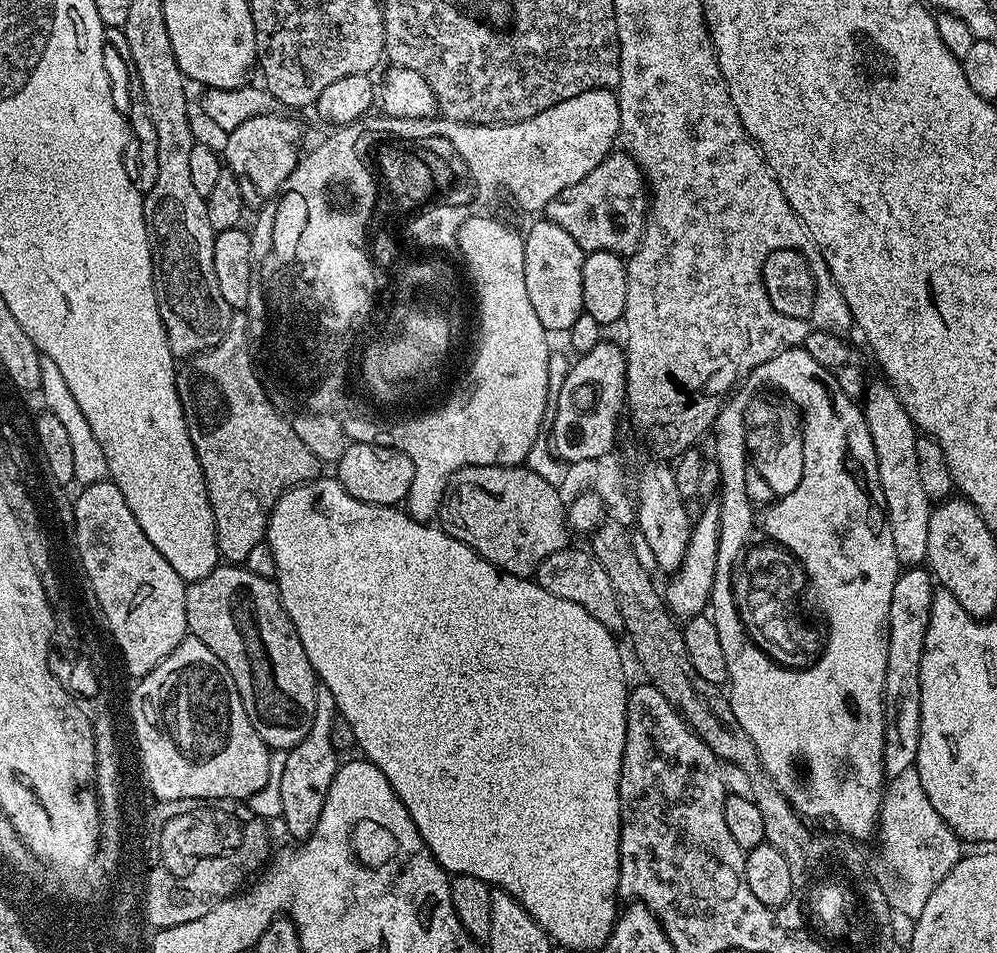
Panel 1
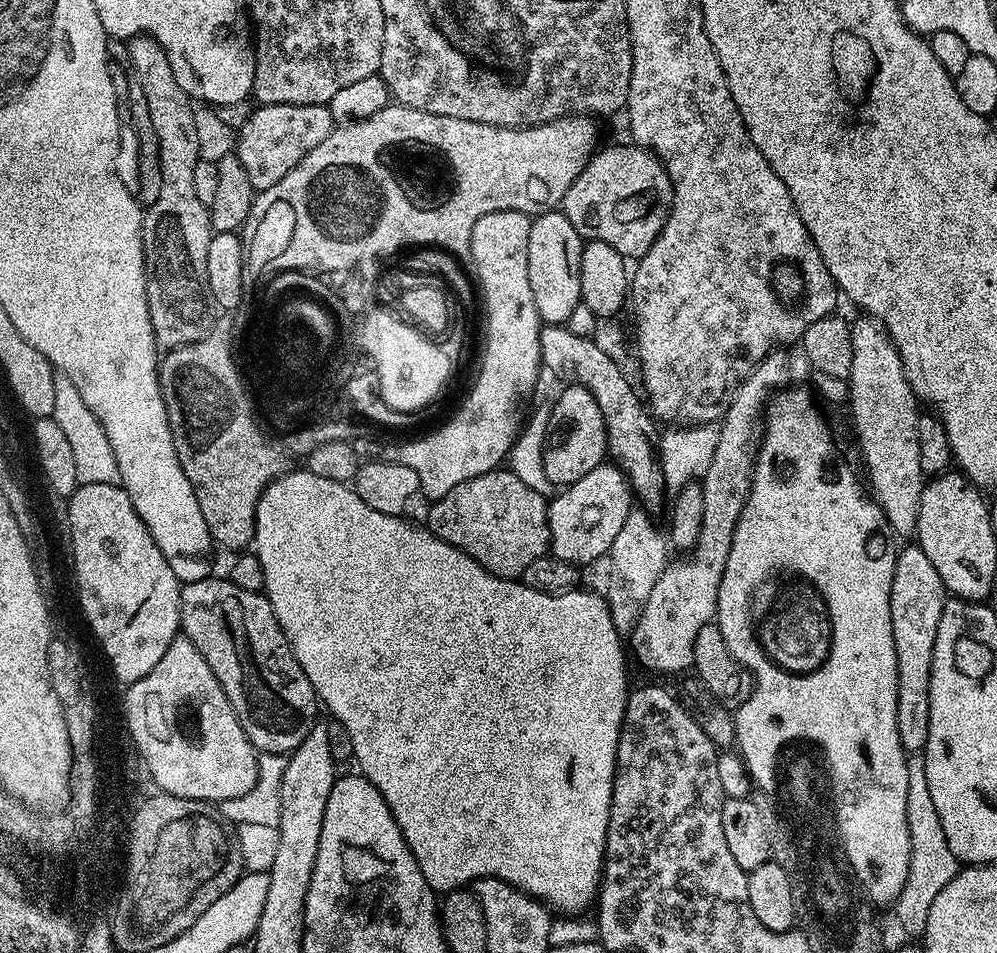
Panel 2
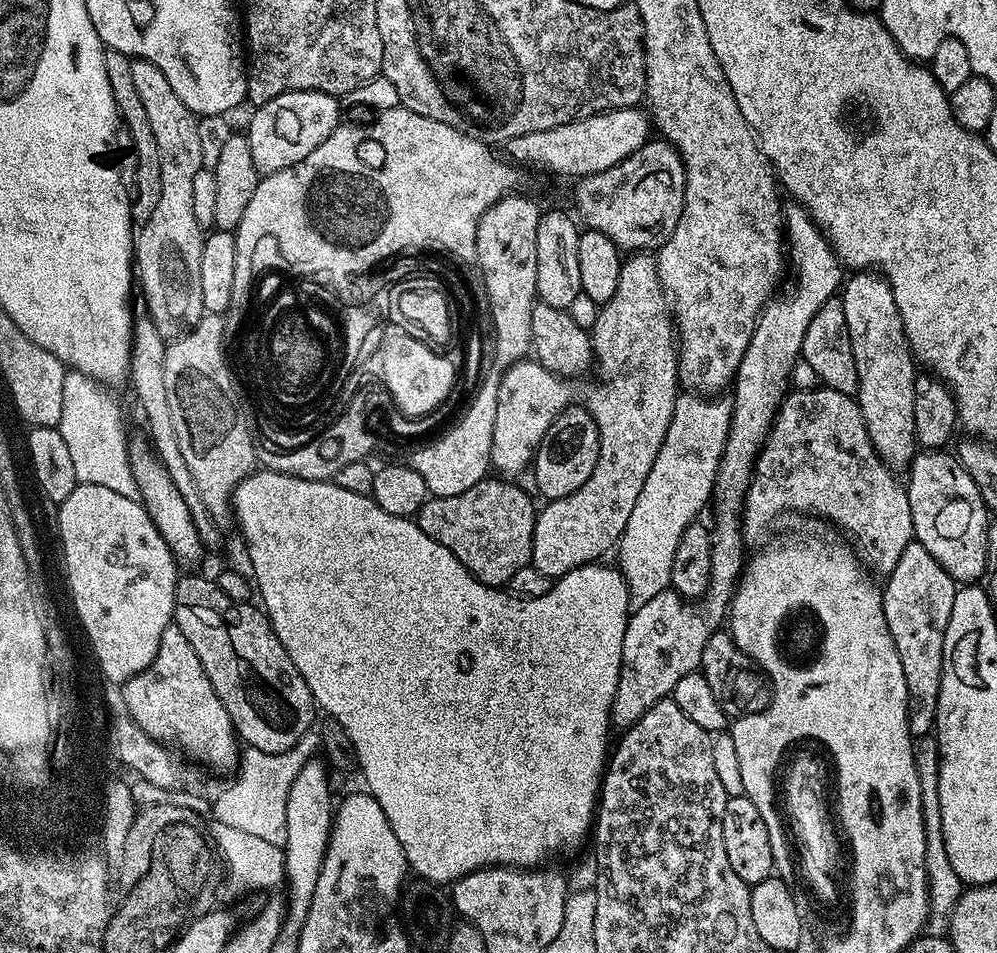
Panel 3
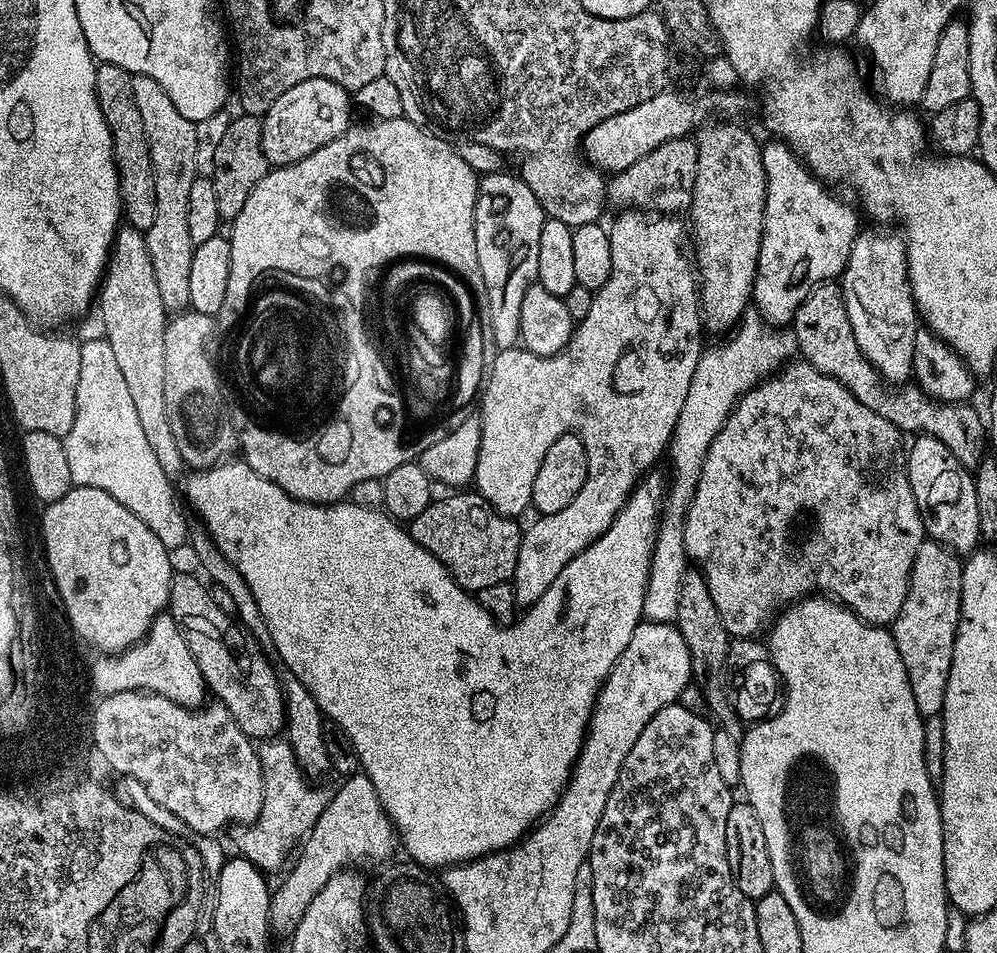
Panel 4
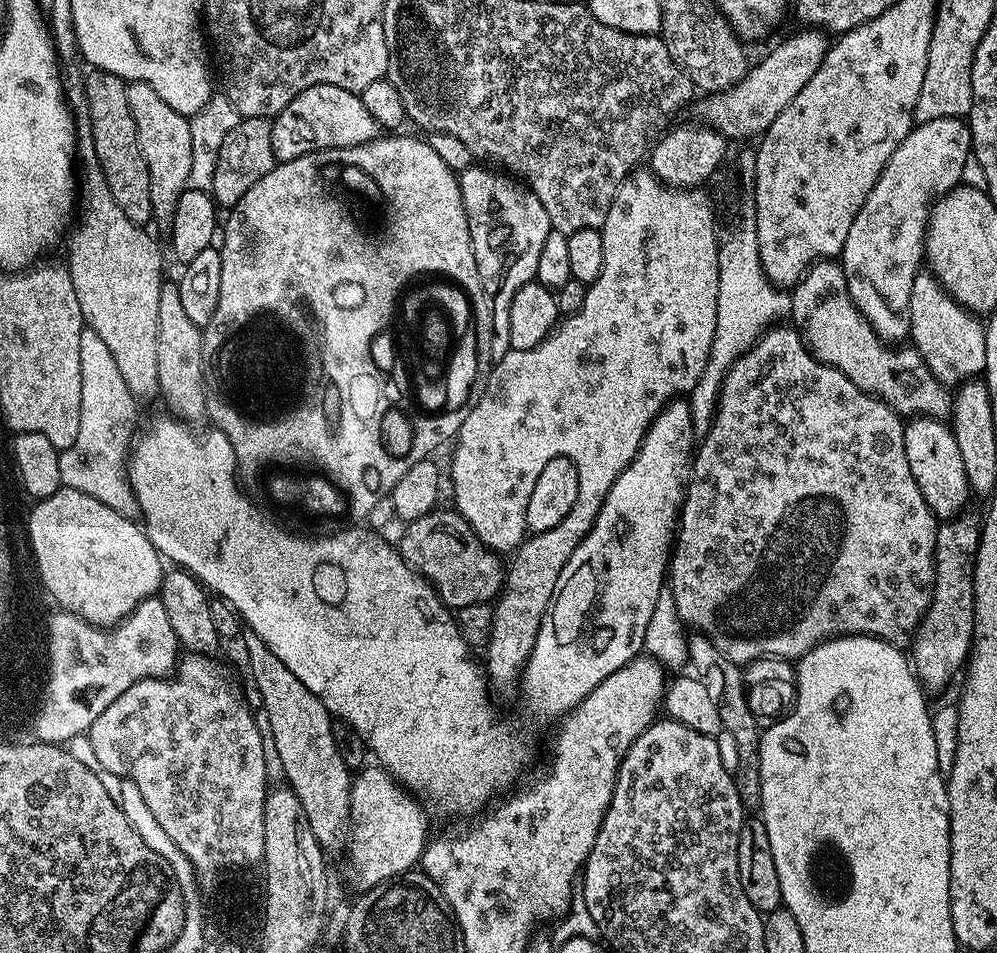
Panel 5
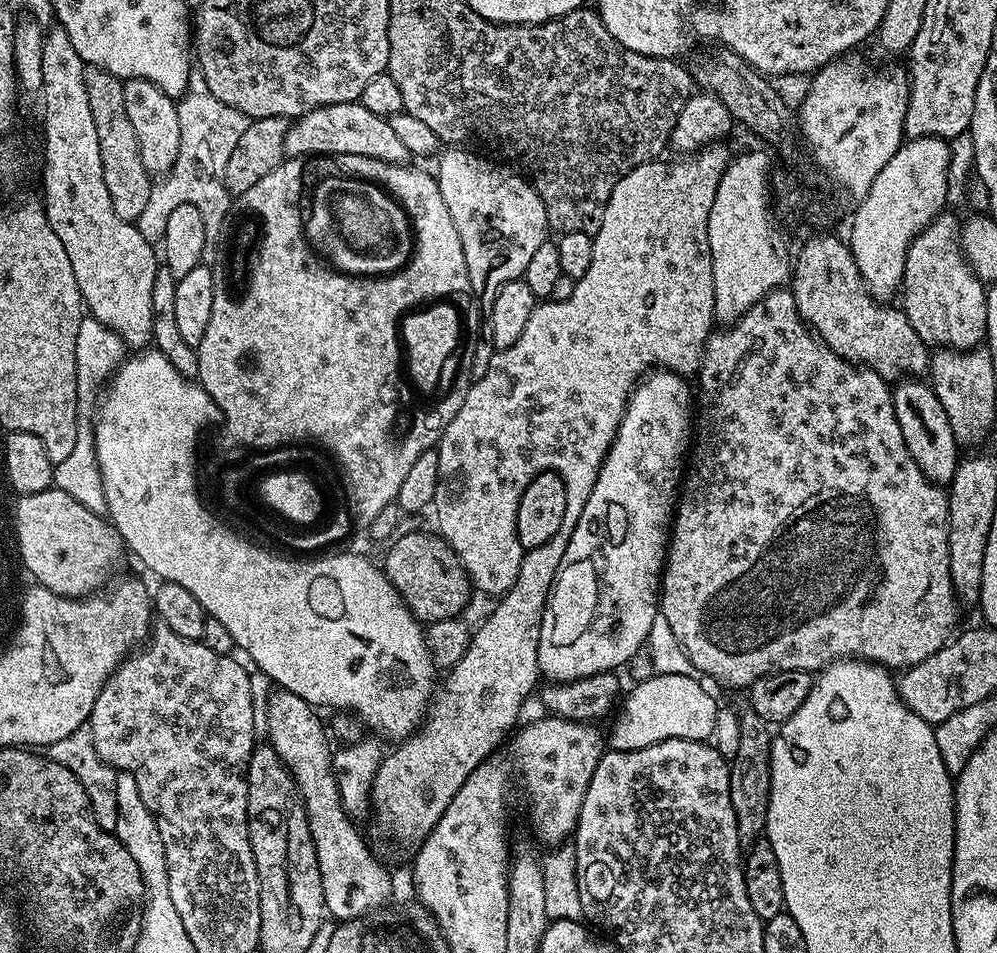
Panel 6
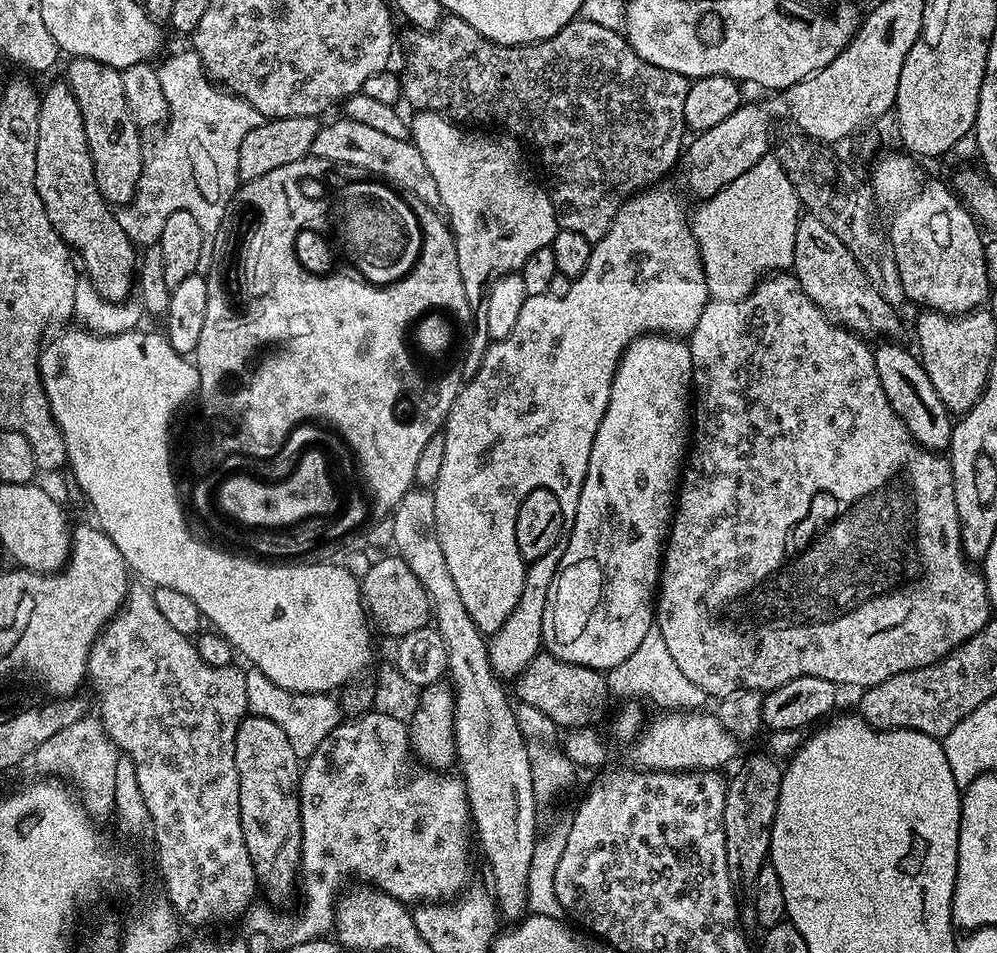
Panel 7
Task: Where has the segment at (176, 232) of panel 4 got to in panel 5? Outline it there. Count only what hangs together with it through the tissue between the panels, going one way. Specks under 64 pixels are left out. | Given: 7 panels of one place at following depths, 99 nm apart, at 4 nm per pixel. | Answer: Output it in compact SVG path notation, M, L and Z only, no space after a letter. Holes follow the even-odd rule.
M133 80L128 84L126 98L130 102L130 114L134 114L134 130L138 130L138 146L150 170L150 202L154 202L153 217L157 221L171 221L178 200L192 178L192 121L178 114L146 82Z

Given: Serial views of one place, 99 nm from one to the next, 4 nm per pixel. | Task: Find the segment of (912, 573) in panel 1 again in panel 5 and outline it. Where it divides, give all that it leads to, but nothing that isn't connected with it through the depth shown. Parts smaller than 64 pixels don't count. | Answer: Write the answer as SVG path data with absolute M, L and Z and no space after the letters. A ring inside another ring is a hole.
M971 510L962 518L943 521L936 530L934 562L936 578L932 582L932 605L920 619L911 637L910 663L916 679L929 693L940 692L952 680L952 674L965 665L972 650L974 634L974 566L980 545L981 517Z

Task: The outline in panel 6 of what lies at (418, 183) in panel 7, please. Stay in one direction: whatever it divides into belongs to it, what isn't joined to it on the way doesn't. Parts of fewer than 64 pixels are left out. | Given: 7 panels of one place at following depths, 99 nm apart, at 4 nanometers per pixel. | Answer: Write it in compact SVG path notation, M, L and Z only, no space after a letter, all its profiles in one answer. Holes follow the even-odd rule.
M342 102L315 108L305 116L295 117L288 125L284 154L288 158L312 156L356 156L401 165L409 159L406 145L394 134L391 119L373 114L358 102Z

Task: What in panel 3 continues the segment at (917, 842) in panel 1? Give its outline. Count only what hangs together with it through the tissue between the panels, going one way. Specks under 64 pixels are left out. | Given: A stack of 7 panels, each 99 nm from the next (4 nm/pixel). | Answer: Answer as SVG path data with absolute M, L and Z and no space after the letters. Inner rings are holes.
M917 757L916 769L919 774L919 786L922 788L923 822L926 830L926 868L928 874L929 918L926 932L929 936L947 937L949 918L954 906L961 896L964 883L958 878L954 868L950 866L950 858L946 855L945 840L942 838L941 803L938 802L938 766L939 757Z

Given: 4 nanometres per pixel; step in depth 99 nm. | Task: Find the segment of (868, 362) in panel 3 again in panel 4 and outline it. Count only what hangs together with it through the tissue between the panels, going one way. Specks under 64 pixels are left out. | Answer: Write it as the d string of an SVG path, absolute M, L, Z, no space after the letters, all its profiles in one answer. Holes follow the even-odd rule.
M865 227L856 237L854 246L850 250L848 264L844 267L842 287L846 314L850 318L850 330L854 330L854 342L858 342L862 354L866 354L868 361L880 371L881 376L889 384L900 386L912 376L914 338L918 327L916 303L908 281L908 255L904 252L904 237L899 231L879 232L876 229L879 227L868 227Z

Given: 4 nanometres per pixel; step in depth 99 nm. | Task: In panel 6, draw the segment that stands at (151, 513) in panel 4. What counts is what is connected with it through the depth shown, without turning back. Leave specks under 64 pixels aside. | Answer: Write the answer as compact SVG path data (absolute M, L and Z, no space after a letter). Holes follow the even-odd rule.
M85 315L84 321L78 326L78 342L74 342L74 358L76 359L76 399L80 413L78 426L78 442L74 442L74 451L55 467L55 487L61 488L74 502L82 502L86 510L104 516L108 511L106 506L106 490L102 490L102 474L98 470L96 457L96 434L94 431L94 409L98 404L100 383L107 381L112 373L120 367L126 356L124 339L114 330L102 326L93 316Z

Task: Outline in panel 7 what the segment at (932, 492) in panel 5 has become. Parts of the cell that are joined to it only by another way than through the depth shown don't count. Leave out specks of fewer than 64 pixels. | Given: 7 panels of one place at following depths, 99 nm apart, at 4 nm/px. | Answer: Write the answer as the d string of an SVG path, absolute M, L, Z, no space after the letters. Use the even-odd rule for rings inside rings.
M880 342L874 348L882 390L886 390L890 406L894 406L898 418L902 418L912 437L929 452L943 453L952 443L953 413L948 411L942 398L938 398L938 390L934 390L930 374L926 374L926 370L920 365L919 355L915 351L907 352L900 344L892 343L896 342Z

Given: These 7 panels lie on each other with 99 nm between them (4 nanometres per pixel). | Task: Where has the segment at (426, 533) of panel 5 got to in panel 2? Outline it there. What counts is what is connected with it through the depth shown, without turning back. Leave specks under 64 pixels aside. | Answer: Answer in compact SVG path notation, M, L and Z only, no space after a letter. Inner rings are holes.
M499 467L492 472L478 474L478 478L470 478L468 482L457 481L442 499L431 501L432 509L428 512L426 527L442 542L453 544L474 558L487 572L493 572L504 580L514 580L523 577L530 562L542 558L549 551L548 505L545 496L538 494L538 490L530 490L530 486L526 486L518 474Z

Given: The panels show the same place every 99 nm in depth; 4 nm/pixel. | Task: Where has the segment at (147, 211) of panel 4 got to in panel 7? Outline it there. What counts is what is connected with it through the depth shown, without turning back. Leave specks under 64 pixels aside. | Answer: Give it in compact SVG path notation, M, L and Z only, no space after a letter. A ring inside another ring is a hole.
M81 56L67 62L66 83L74 98L78 98L78 110L82 110L82 126L86 126L86 146L90 146L98 190L109 205L128 204L138 190L138 178L142 174L146 148L140 145L142 129L134 122L130 106L126 106L122 71Z

